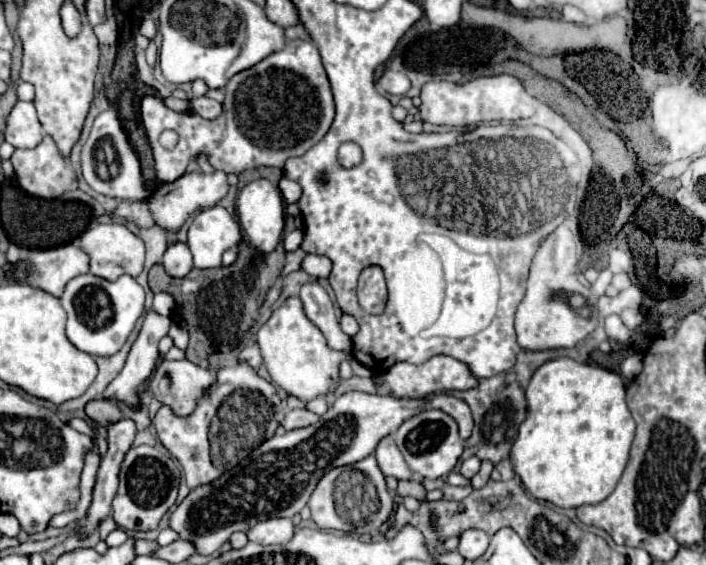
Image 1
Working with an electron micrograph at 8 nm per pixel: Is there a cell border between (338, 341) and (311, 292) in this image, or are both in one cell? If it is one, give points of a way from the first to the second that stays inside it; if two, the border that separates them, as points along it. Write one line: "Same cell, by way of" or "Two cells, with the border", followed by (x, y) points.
Same cell, by way of (322, 305)

